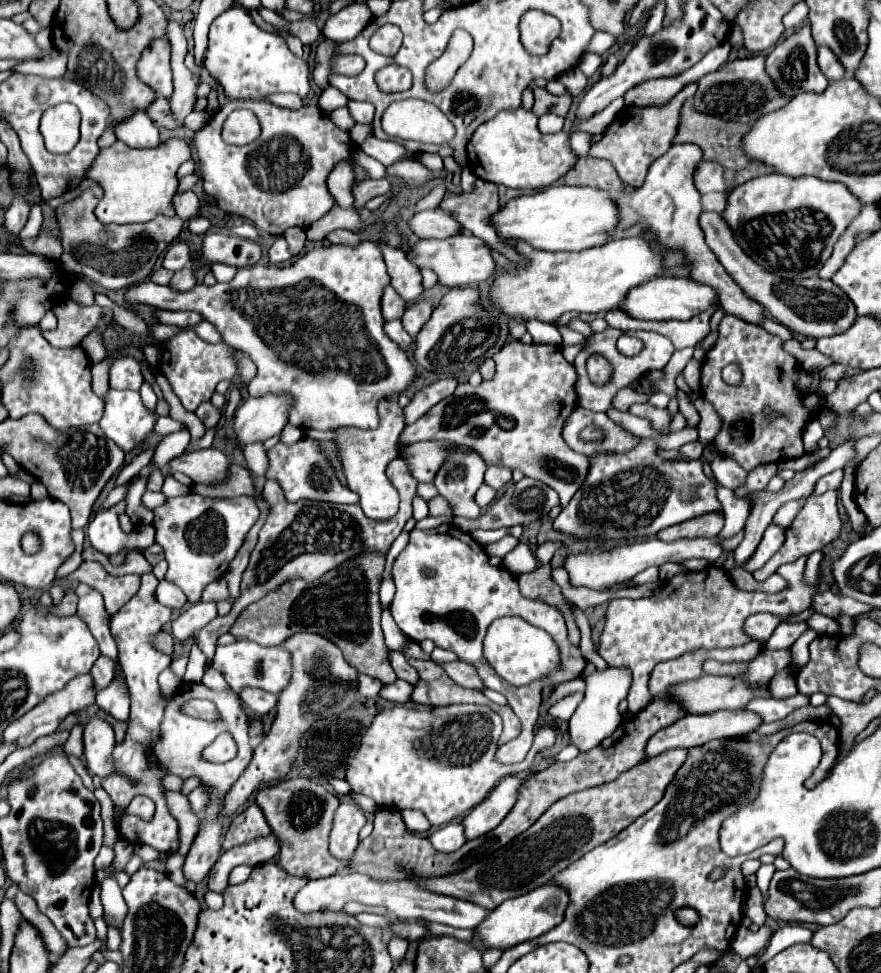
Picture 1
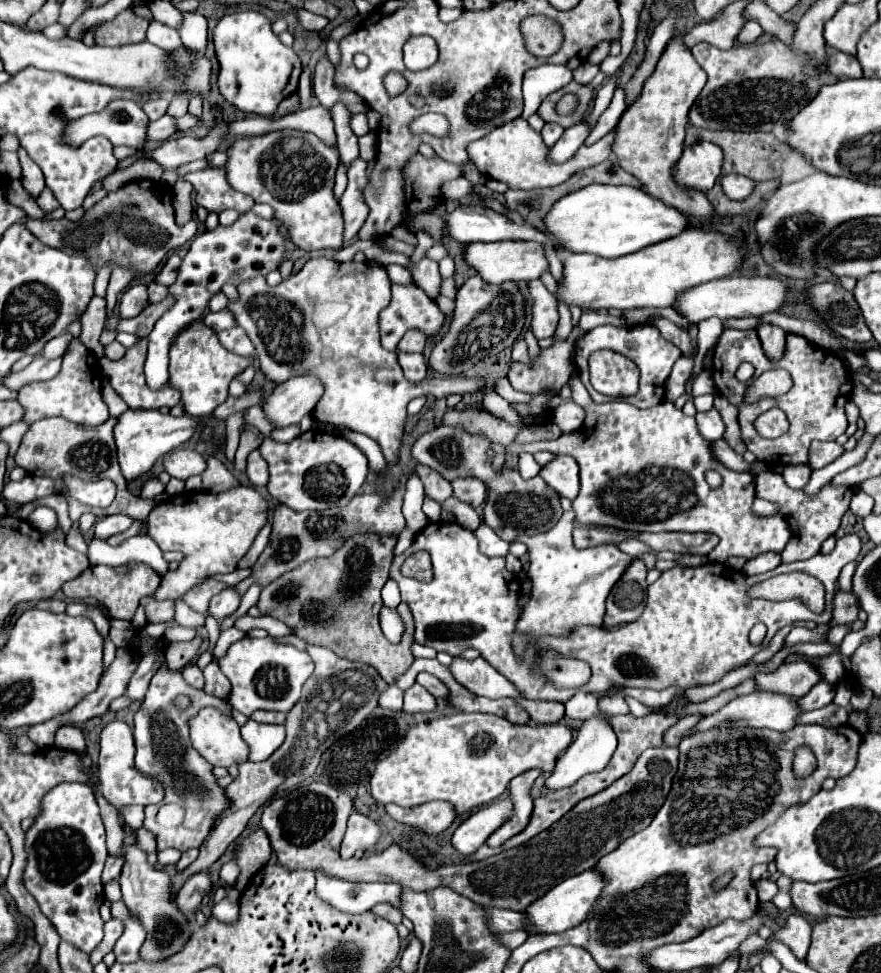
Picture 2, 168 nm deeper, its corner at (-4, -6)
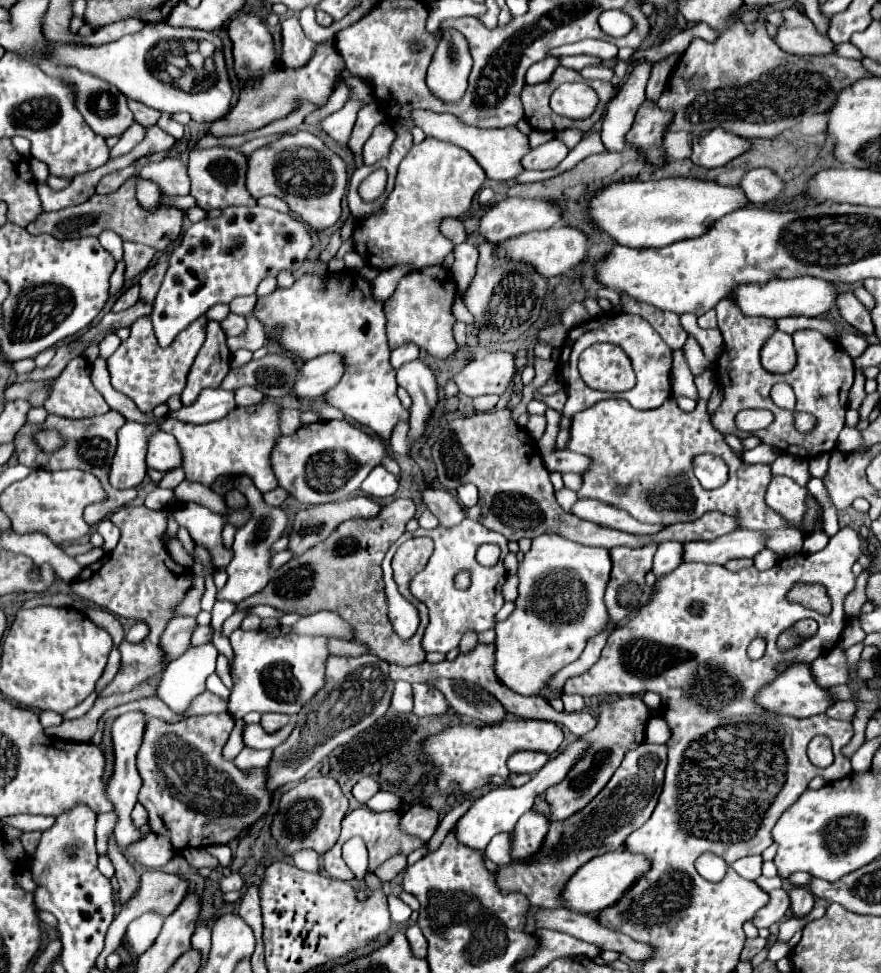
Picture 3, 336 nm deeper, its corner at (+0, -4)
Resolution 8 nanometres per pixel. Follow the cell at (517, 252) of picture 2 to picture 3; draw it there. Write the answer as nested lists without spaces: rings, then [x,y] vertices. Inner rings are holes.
[[[553,226],[549,230],[539,230],[539,232],[529,232],[521,234],[517,238],[509,238],[499,244],[499,256],[505,256],[509,260],[525,260],[527,264],[533,264],[537,272],[545,274],[547,278],[559,276],[581,264],[587,256],[589,250],[589,240],[587,236],[571,226]]]

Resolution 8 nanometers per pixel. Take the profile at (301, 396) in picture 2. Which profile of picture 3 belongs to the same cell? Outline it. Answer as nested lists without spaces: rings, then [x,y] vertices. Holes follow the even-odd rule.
[[[337,352],[307,360],[297,374],[293,394],[297,398],[317,398],[331,390],[345,372],[345,360]]]

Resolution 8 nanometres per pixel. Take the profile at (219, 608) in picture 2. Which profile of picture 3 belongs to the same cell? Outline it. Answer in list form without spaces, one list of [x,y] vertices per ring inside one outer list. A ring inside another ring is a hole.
[[[237,476],[235,488],[247,496],[249,508],[251,508],[251,518],[241,528],[237,528],[235,542],[233,542],[233,560],[225,568],[229,580],[227,580],[225,588],[217,594],[217,598],[229,600],[229,602],[241,602],[241,600],[261,592],[269,584],[269,580],[271,580],[271,556],[273,556],[271,546],[273,546],[273,542],[277,542],[283,536],[283,532],[289,524],[287,512],[281,506],[269,506],[263,500],[263,494],[253,486],[253,482],[247,476]]]

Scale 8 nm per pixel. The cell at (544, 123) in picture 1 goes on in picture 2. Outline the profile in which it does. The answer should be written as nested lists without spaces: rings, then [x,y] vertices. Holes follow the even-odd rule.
[[[545,124],[541,130],[541,136],[543,136],[543,142],[547,146],[553,146],[563,136],[563,132],[565,132],[565,128],[559,124]]]

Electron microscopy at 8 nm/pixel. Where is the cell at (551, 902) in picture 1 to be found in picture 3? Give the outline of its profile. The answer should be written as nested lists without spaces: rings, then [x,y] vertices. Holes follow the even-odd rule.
[[[613,850],[607,854],[595,856],[585,866],[581,866],[565,886],[565,892],[563,892],[565,908],[573,912],[597,912],[597,910],[609,908],[617,900],[621,900],[621,896],[639,880],[639,876],[649,872],[649,868],[651,864],[645,854],[637,854],[629,850]]]

